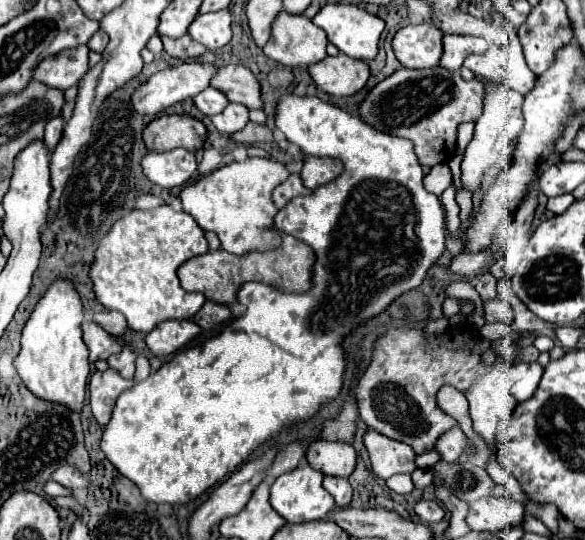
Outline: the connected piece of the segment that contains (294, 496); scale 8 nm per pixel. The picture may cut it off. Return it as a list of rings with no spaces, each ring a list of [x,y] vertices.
[[[300,466],[292,472],[286,472],[274,480],[270,486],[270,504],[272,508],[290,524],[300,524],[300,522],[312,522],[312,520],[324,520],[326,514],[334,508],[334,498],[322,488],[322,478],[324,474],[310,468],[310,466]]]

